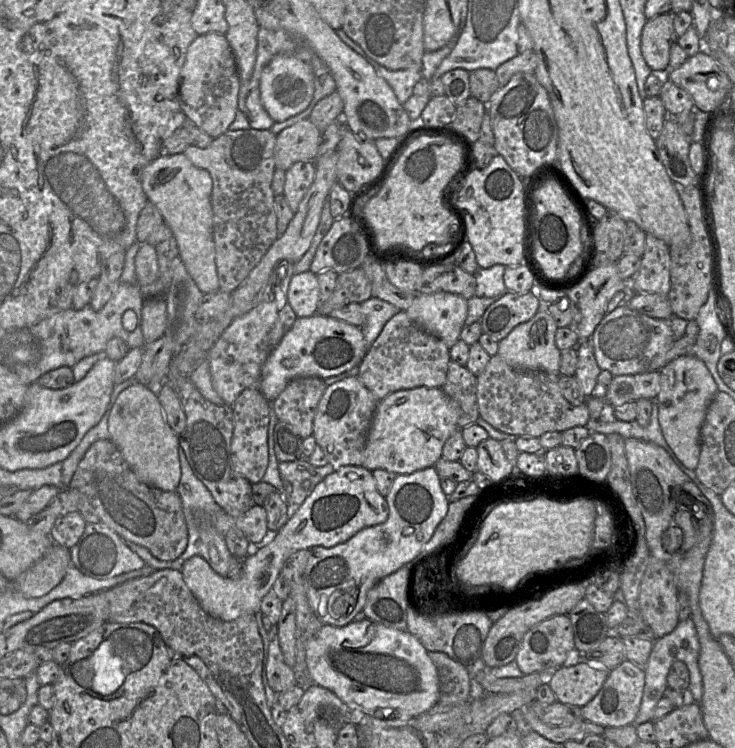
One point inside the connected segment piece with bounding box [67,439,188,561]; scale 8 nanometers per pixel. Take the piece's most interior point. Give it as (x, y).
(108, 492)

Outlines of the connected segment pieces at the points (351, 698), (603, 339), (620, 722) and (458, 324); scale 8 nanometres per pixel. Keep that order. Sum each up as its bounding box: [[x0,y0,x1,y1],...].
[[306,619,439,720],[590,303,687,376],[581,659,644,728],[406,294,468,349]]

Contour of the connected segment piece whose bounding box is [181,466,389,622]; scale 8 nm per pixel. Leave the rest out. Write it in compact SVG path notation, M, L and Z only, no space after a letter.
M344 466L326 476L313 489L312 493L297 509L291 509L291 516L286 524L266 540L264 544L248 543L248 556L242 561L242 576L238 580L218 575L200 556L186 560L181 568L183 580L201 608L211 617L232 621L241 616L254 615L259 611L263 597L271 591L280 574L285 560L293 553L313 547L330 548L342 544L364 528L384 523L389 517L389 506L376 486L372 471L363 466Z

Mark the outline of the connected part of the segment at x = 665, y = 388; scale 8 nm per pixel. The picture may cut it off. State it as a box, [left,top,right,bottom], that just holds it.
[657,355,718,470]

